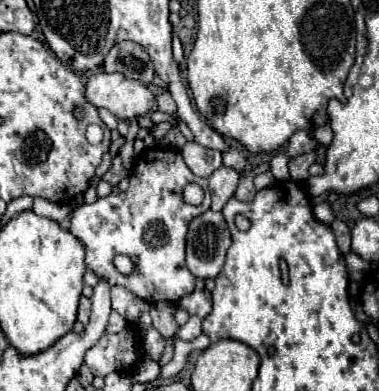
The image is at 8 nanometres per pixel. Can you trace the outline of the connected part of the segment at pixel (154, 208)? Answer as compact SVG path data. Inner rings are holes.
M149 149L147 153L139 155L135 169L129 173L129 189L125 193L117 193L117 195L109 195L105 199L97 199L91 205L81 205L71 213L71 221L69 221L69 231L83 243L85 247L85 265L89 271L93 271L99 279L105 279L109 285L121 285L125 289L129 289L133 295L145 299L147 303L159 303L159 301L169 301L175 303L185 295L191 295L195 289L195 277L189 273L187 265L185 265L185 235L187 235L187 227L189 221L201 213L205 213L211 205L211 197L207 193L207 179L201 179L197 175L193 175L189 171L189 167L185 165L183 157L179 151L175 149ZM187 183L199 183L205 191L205 199L201 205L193 207L187 205L181 199L181 191ZM117 255L129 255L137 261L139 269L137 273L125 277L121 275L115 265L113 259Z

